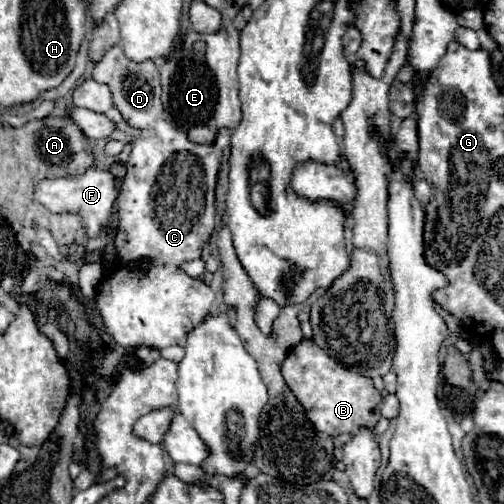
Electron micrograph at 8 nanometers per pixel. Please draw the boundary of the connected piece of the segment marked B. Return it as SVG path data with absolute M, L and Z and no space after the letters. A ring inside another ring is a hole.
M303 338L293 346L281 362L281 372L287 386L307 412L307 418L319 432L337 436L343 432L355 432L357 428L375 428L381 418L381 392L373 386L371 378L357 374L329 358L313 340Z

